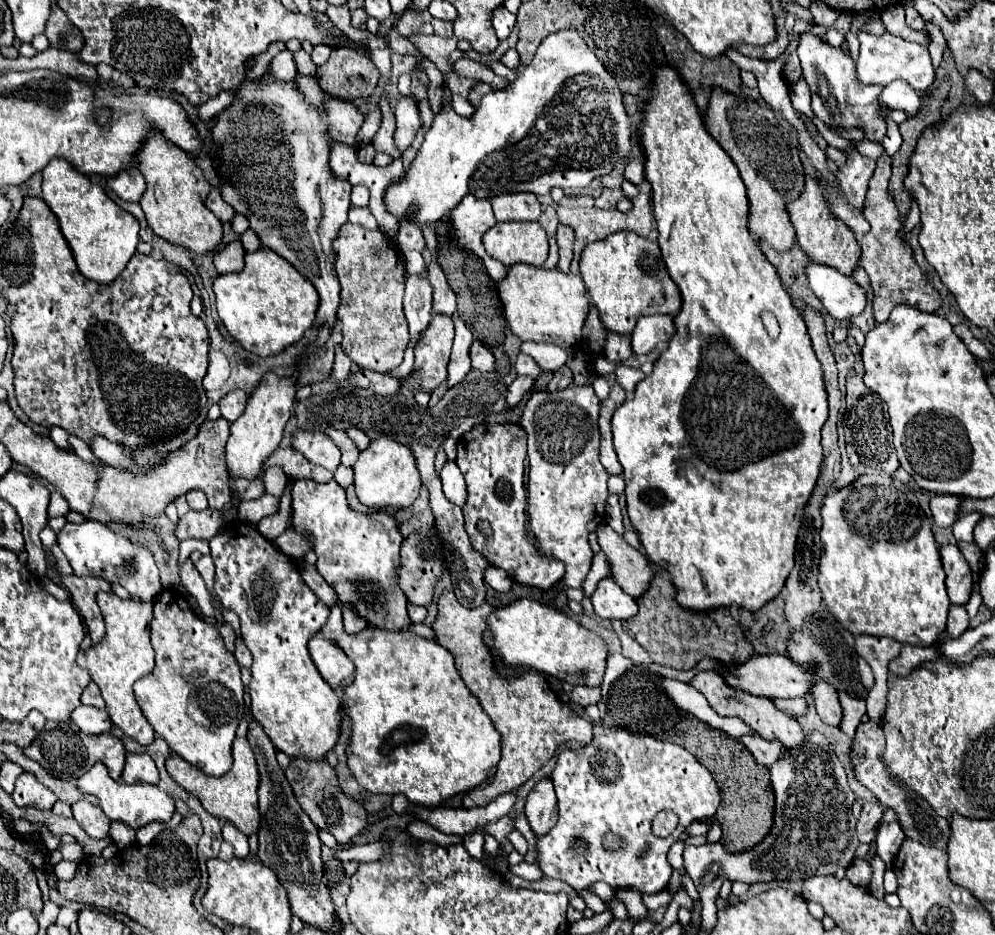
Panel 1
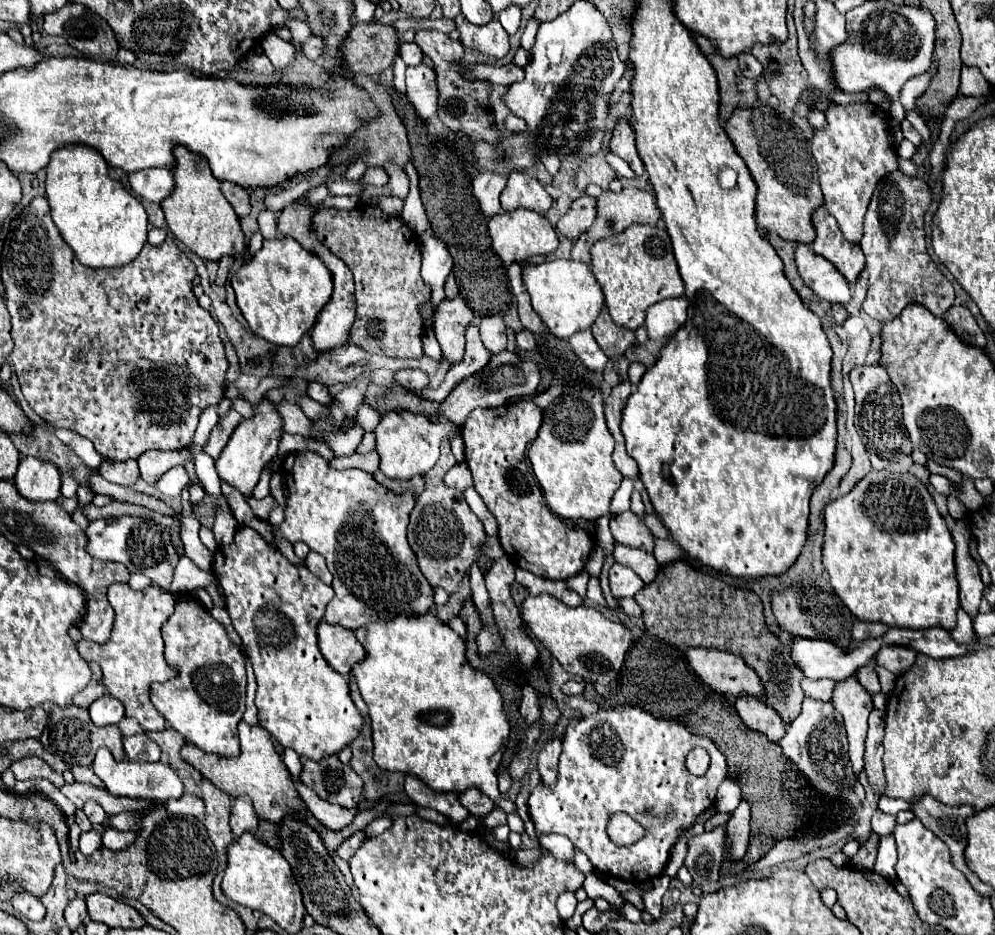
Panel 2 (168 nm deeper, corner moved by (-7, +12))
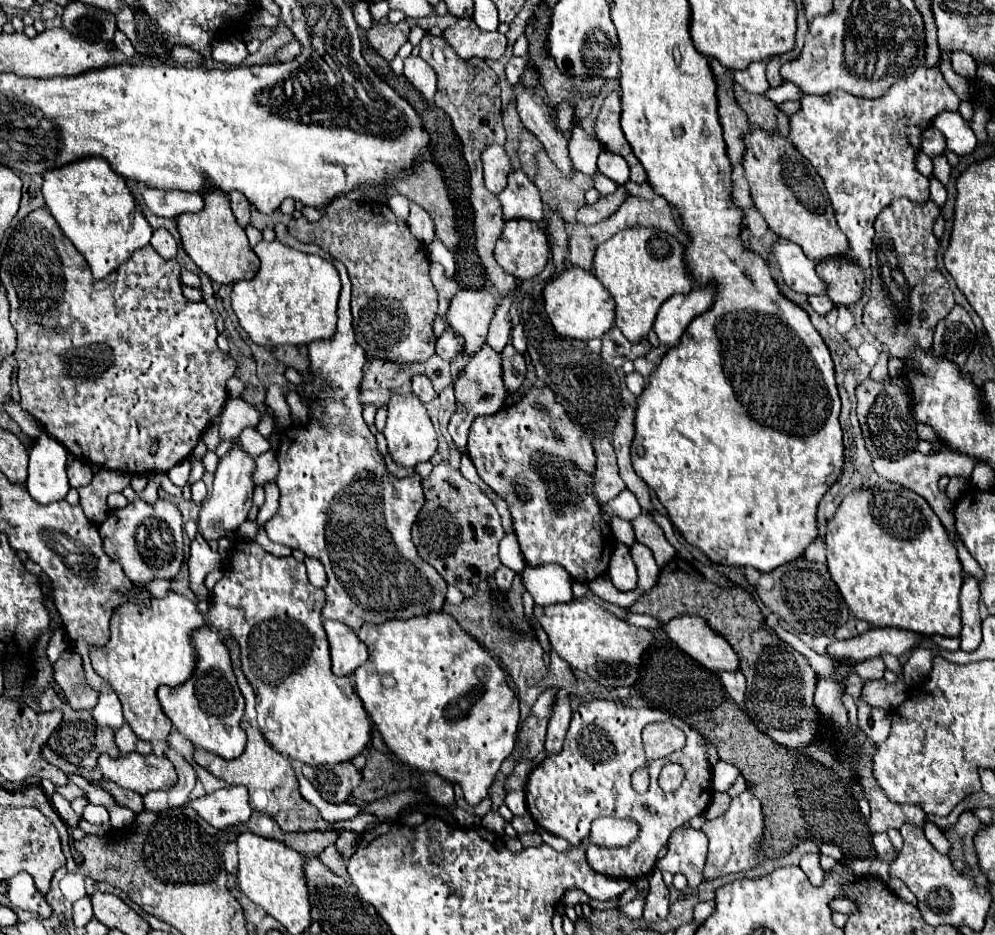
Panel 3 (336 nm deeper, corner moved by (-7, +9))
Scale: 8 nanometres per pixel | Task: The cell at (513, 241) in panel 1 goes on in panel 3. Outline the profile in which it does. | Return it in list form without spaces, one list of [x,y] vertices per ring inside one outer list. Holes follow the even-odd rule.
[[[522,218],[508,220],[496,242],[494,258],[508,274],[528,280],[542,272],[550,258],[548,236],[538,222]]]

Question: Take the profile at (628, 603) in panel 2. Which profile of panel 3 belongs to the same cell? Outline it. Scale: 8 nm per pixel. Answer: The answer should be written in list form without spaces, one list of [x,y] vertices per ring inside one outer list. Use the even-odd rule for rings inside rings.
[[[678,616],[660,626],[660,630],[678,644],[688,656],[712,672],[736,672],[740,670],[740,658],[734,654],[730,644],[716,636],[716,632],[698,618]]]

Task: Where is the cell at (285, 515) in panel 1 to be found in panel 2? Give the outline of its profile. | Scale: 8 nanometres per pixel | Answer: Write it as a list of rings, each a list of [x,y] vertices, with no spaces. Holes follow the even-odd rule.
[[[250,497],[248,499],[248,505],[252,507],[252,511],[254,511],[254,515],[256,517],[260,517],[260,519],[268,519],[268,513],[270,513],[270,509],[274,507],[274,499],[272,497],[266,497],[266,499],[262,499],[262,501],[258,501],[258,499],[254,499],[254,497]]]

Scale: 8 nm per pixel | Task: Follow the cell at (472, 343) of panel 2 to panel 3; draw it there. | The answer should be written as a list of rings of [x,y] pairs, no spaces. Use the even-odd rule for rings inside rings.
[[[484,344],[476,354],[470,356],[466,368],[462,370],[462,374],[454,380],[454,392],[456,392],[456,404],[458,410],[454,412],[454,416],[450,418],[448,424],[448,432],[452,436],[454,446],[458,448],[460,454],[466,452],[466,438],[468,438],[468,428],[472,424],[472,420],[476,416],[484,416],[484,414],[494,414],[502,408],[504,398],[506,398],[506,390],[502,388],[502,370],[500,370],[500,354],[494,352],[488,344]]]

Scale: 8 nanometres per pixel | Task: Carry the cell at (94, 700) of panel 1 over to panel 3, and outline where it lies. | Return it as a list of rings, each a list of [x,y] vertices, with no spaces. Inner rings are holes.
[[[66,650],[54,662],[54,668],[56,668],[56,684],[64,690],[68,704],[74,710],[92,710],[98,700],[98,692],[86,684],[82,656],[74,650]]]

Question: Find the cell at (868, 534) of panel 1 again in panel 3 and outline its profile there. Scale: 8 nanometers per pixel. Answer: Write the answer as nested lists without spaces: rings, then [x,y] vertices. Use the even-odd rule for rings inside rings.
[[[888,480],[880,486],[860,488],[842,500],[826,528],[830,576],[858,620],[866,620],[872,626],[902,628],[924,636],[960,634],[958,596],[962,586],[962,564],[956,556],[956,546],[950,540],[950,534],[922,496]]]

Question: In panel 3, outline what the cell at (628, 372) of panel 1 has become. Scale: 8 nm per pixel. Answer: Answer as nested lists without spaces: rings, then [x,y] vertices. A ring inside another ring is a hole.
[[[630,372],[630,374],[626,374],[626,386],[634,396],[638,396],[644,388],[644,378],[638,372]]]

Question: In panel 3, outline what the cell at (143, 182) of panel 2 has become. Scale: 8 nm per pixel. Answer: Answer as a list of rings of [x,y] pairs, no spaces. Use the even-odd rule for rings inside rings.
[[[142,188],[142,198],[156,216],[164,218],[176,218],[178,214],[184,212],[200,212],[204,206],[200,192],[182,192],[182,190],[162,192],[156,188]]]

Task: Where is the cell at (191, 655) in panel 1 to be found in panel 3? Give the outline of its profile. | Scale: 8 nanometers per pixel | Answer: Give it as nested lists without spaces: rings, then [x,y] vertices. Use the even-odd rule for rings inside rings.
[[[210,626],[196,628],[192,634],[192,646],[196,652],[196,668],[184,684],[176,688],[160,686],[158,702],[164,714],[172,720],[174,728],[186,736],[196,748],[204,748],[220,758],[238,758],[246,746],[246,734],[240,728],[244,716],[244,698],[236,684],[228,648],[222,644],[220,634]]]

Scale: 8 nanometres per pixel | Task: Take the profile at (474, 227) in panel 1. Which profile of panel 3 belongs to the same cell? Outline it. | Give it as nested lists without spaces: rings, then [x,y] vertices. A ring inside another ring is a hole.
[[[490,146],[482,154],[484,162],[484,186],[498,194],[506,188],[506,178],[510,172],[510,158],[502,146]]]

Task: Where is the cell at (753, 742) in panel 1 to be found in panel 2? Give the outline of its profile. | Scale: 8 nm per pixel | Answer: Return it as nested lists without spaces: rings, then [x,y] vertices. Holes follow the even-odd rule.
[[[740,695],[740,697],[736,697],[734,707],[750,729],[764,733],[770,741],[780,741],[784,737],[786,727],[782,723],[782,719],[778,719],[776,713],[770,707],[766,707],[764,703],[760,703],[756,697]]]

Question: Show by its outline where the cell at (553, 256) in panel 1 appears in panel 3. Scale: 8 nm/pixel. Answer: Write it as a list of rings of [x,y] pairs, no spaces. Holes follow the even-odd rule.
[[[516,291],[510,292],[502,298],[502,302],[498,304],[494,318],[490,322],[490,330],[486,336],[486,344],[490,348],[494,348],[496,352],[502,352],[502,348],[510,342],[510,334],[512,334],[512,324],[510,324],[510,316],[508,310],[512,306],[516,295]]]

